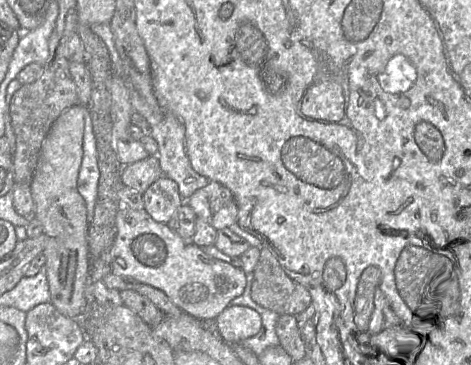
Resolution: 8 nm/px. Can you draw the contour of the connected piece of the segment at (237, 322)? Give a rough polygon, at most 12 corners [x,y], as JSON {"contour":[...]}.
{"contour":[[242,305],[228,306],[215,321],[230,345],[255,336],[260,314]]}

